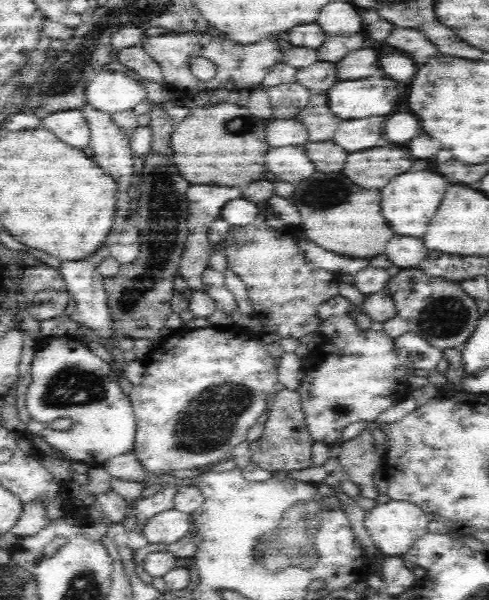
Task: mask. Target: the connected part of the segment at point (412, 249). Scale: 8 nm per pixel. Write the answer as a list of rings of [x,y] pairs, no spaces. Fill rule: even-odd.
[[[394,236],[388,244],[384,254],[392,264],[402,269],[414,269],[427,257],[429,250],[426,250],[424,242],[420,238],[400,238]]]

